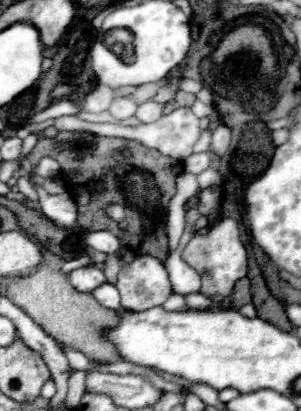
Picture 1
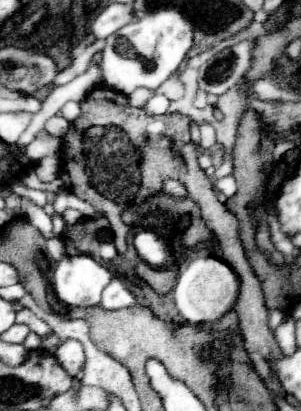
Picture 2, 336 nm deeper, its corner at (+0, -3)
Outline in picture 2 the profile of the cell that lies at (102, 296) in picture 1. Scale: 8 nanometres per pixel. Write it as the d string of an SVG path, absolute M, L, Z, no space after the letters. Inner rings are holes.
M112 278L112 282L104 288L102 292L102 302L100 306L106 310L118 310L118 308L128 308L134 306L136 298L134 294L126 288L126 284L120 278Z

